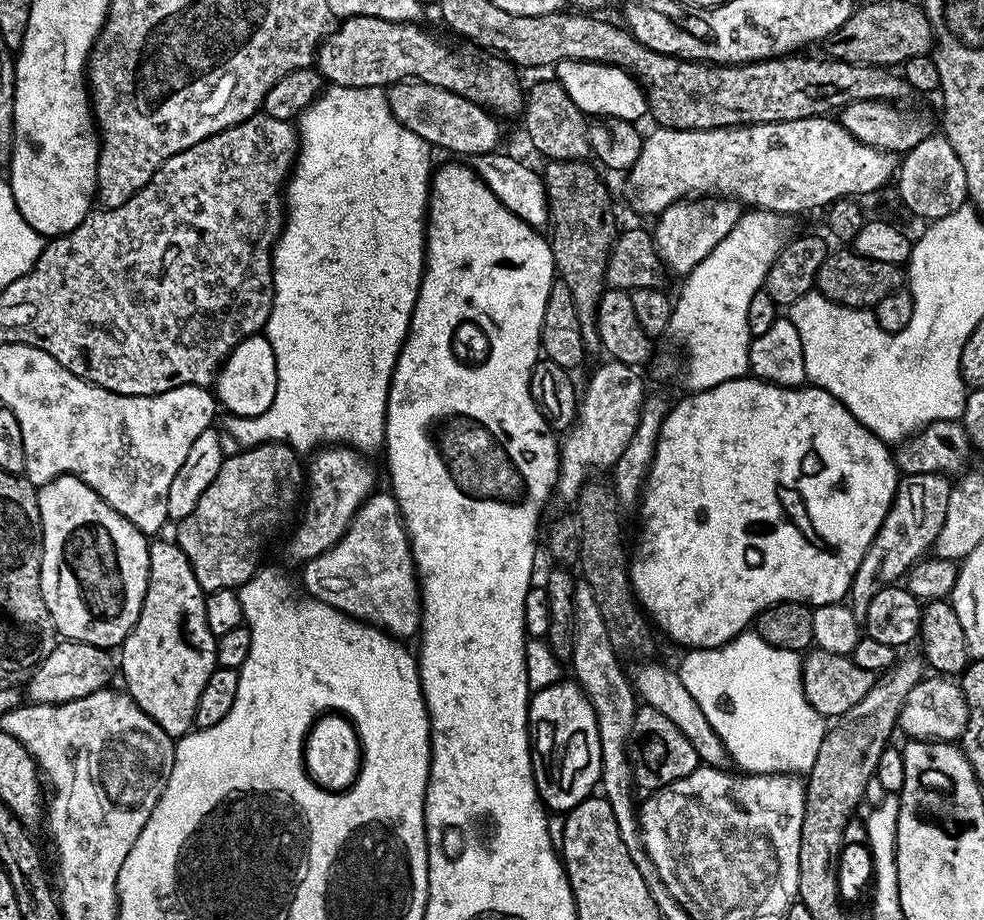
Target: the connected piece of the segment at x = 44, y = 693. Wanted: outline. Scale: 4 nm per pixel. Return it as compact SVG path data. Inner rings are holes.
M61 639L27 677L26 696L33 704L74 702L78 698L86 698L86 694L94 694L109 687L113 683L112 672L114 676L114 656L109 649L90 646L77 640Z

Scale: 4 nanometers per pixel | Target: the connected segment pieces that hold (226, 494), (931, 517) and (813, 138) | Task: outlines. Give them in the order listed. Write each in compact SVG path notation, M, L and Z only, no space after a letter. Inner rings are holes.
M255 444L253 448L236 451L240 452L233 456L232 453L225 455L214 482L210 482L210 486L206 486L206 494L198 498L198 506L194 506L194 510L190 510L190 514L179 521L177 528L180 529L174 535L175 543L179 544L182 554L186 554L194 570L194 578L198 578L198 586L205 594L227 588L237 590L256 575L262 564L260 536L266 535L275 524L282 523L295 510L296 503L298 508L302 500L302 489L306 484L306 472L302 467L301 457L289 444Z
M938 472L910 474L897 483L890 510L878 534L874 534L852 579L850 603L854 614L861 622L866 618L866 610L870 607L874 594L878 594L878 590L895 585L908 573L910 566L929 555L942 530L942 522L946 522L946 510L950 506L953 487L953 481L947 475Z
M827 115L798 118L794 122L746 124L738 128L711 128L697 132L662 127L655 131L643 137L641 154L626 172L628 200L633 210L652 217L693 194L715 194L756 210L777 214L812 212L815 208L824 210L836 200L865 198L878 191L888 179L891 181L898 171L898 160L893 153L858 142L854 134L840 125L839 119Z

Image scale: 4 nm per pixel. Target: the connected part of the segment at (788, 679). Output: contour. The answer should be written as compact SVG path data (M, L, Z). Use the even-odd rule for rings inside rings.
M745 630L721 648L694 648L683 653L684 661L678 664L682 686L690 690L690 698L698 702L706 722L722 738L729 757L736 760L735 767L748 774L806 774L818 758L818 746L822 746L826 731L825 717L810 706L804 693L800 670L802 656L799 652L770 646L770 642Z

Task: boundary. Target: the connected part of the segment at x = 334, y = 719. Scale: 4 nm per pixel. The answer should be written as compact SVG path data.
M340 704L316 708L316 712L308 716L304 732L300 732L300 772L304 772L304 780L308 780L308 785L316 788L316 792L340 800L340 796L352 796L352 792L360 788L364 768L368 768L368 740L364 740L360 720L356 720L348 708L340 708Z

